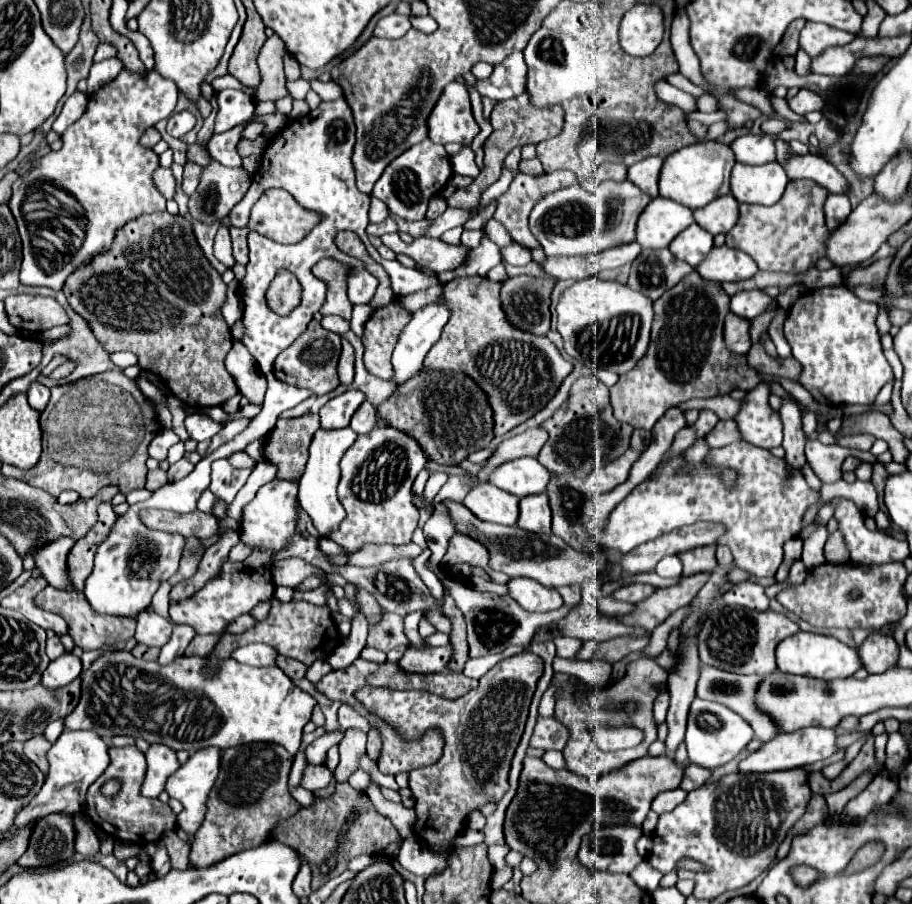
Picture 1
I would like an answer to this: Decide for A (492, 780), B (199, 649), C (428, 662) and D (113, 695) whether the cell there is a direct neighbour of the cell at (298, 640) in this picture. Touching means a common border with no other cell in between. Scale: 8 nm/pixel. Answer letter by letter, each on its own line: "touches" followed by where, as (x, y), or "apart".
A: apart
B: touches (214, 646)
C: apart
D: touches (220, 660)

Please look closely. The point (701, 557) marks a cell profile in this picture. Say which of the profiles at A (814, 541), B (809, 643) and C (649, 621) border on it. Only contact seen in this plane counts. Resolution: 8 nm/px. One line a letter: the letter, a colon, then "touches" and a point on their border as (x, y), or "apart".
A: apart
B: apart
C: touches (697, 573)

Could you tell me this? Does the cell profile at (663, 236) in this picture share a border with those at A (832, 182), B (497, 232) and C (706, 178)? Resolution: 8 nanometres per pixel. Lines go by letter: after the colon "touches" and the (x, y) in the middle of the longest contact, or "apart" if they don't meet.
A: apart
B: apart
C: touches (677, 202)

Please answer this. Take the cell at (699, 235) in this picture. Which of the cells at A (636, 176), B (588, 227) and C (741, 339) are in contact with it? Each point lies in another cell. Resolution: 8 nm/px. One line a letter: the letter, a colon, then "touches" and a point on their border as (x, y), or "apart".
A: apart
B: apart
C: apart

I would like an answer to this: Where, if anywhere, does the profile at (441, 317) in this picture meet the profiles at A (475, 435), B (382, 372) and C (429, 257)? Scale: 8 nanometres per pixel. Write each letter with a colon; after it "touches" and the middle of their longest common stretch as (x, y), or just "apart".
A: touches (410, 377)
B: touches (394, 346)
C: apart

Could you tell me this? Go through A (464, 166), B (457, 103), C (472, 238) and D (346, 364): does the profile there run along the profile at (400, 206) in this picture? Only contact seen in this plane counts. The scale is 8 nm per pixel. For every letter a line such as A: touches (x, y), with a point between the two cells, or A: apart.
A: touches (451, 166)
B: touches (434, 142)
C: apart
D: apart

